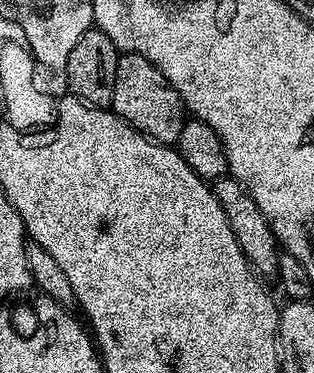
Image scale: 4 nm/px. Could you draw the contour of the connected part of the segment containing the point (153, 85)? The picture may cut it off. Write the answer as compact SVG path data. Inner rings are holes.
M126 53L118 59L118 71L114 75L114 99L110 108L126 124L132 125L159 145L175 146L186 120L186 110L178 91L174 91L174 87L152 63L137 53Z

